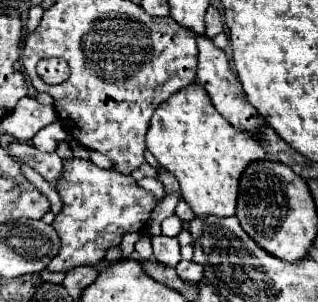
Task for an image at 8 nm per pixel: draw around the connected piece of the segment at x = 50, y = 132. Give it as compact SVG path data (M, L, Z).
M56 121L50 127L44 127L42 131L38 131L38 135L32 139L32 145L38 151L54 151L58 143L64 139L66 139L66 129L62 127L60 121Z

